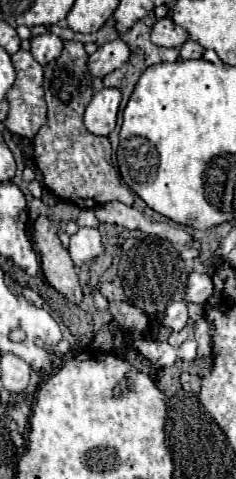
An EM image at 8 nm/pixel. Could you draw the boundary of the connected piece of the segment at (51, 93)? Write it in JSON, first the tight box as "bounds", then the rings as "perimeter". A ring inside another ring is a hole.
{"bounds":[33,41,133,209],"perimeter":[[[63,41],[59,59],[45,65],[45,101],[49,107],[47,125],[33,139],[35,163],[43,173],[45,185],[63,201],[79,209],[93,209],[109,201],[133,205],[131,189],[121,181],[119,169],[111,159],[111,143],[107,137],[91,135],[83,127],[83,111],[93,97],[91,75],[87,73],[87,53],[79,41]]]}

